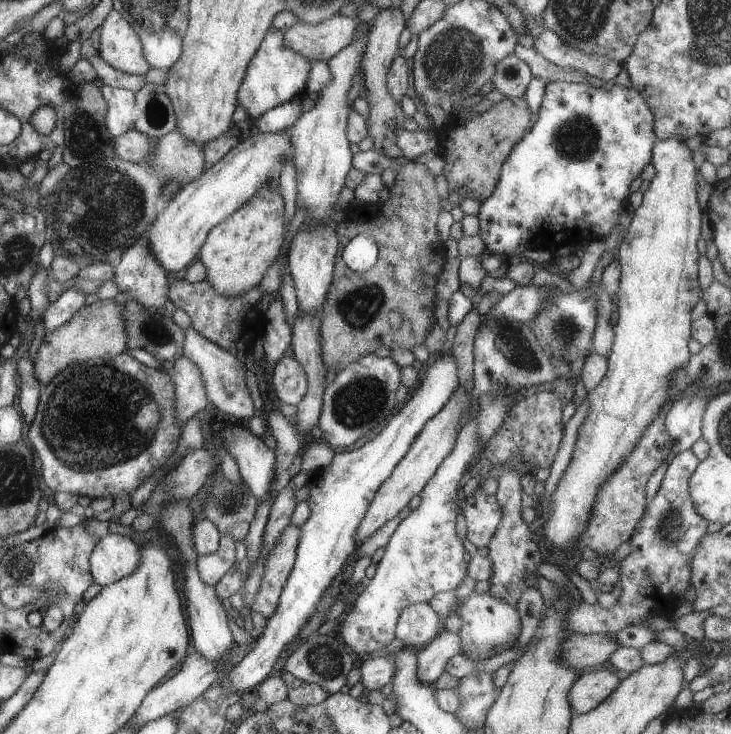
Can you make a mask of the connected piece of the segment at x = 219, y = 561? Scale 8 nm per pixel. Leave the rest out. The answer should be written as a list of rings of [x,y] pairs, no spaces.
[[[223,532],[219,537],[218,548],[215,552],[207,555],[198,555],[195,564],[198,576],[203,584],[214,586],[227,570],[231,570],[235,559],[235,540]]]

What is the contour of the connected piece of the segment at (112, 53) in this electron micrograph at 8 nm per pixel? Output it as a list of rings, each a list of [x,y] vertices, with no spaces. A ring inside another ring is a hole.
[[[111,9],[99,25],[98,43],[97,54],[110,67],[137,76],[149,70],[136,32],[116,10]]]

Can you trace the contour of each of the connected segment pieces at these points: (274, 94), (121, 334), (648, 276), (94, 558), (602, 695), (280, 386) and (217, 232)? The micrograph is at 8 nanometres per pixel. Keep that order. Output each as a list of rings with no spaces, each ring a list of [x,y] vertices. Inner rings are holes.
[[[270,27],[263,36],[255,54],[246,66],[243,78],[237,89],[237,105],[251,118],[259,118],[264,112],[278,104],[304,95],[307,76],[312,62],[301,54],[289,50],[283,44],[283,31]]]
[[[111,299],[98,300],[90,305],[83,305],[61,326],[46,331],[35,352],[33,376],[39,386],[45,386],[58,372],[73,363],[91,359],[110,359],[127,348],[125,326],[121,320],[121,304]]]
[[[666,138],[665,140],[657,140],[651,147],[651,166],[655,168],[655,176],[650,181],[649,187],[643,193],[641,204],[633,211],[631,222],[627,228],[627,232],[624,233],[621,242],[619,243],[616,250],[618,251],[618,262],[620,266],[619,282],[616,290],[617,296],[617,310],[618,319],[617,323],[613,327],[613,342],[611,342],[611,348],[609,348],[609,356],[607,356],[607,372],[605,376],[601,378],[601,382],[597,386],[593,387],[593,390],[586,392],[587,396],[587,412],[585,412],[585,418],[577,429],[577,436],[575,436],[575,443],[573,446],[573,452],[565,470],[563,470],[559,482],[557,482],[555,489],[549,496],[549,512],[547,512],[547,521],[543,523],[542,532],[543,540],[555,548],[555,550],[570,550],[572,549],[573,542],[577,541],[581,530],[585,530],[585,526],[589,524],[589,510],[593,508],[593,498],[597,496],[597,490],[601,486],[601,482],[605,482],[605,478],[609,474],[613,474],[613,470],[621,464],[621,460],[627,458],[627,454],[633,450],[633,446],[639,442],[645,426],[649,426],[649,422],[653,422],[653,418],[657,416],[657,412],[665,406],[665,402],[669,400],[674,394],[671,387],[671,379],[673,372],[684,367],[688,358],[690,357],[689,350],[687,349],[687,342],[690,338],[690,324],[691,322],[691,309],[695,306],[697,300],[699,300],[700,289],[699,282],[697,282],[697,258],[699,258],[699,252],[697,251],[697,240],[699,240],[701,234],[701,213],[697,204],[697,170],[691,157],[692,150],[687,148],[683,144],[684,139],[682,138]]]
[[[108,533],[100,538],[89,555],[93,583],[108,585],[129,576],[139,564],[139,547],[125,535]]]
[[[607,669],[580,674],[569,686],[569,708],[574,715],[589,712],[603,702],[619,685],[619,678]]]
[[[284,354],[277,360],[271,372],[271,384],[278,402],[296,405],[307,392],[307,380],[301,364],[297,364],[293,355]]]
[[[267,180],[245,204],[237,207],[227,218],[218,222],[201,244],[197,258],[205,266],[205,280],[219,296],[233,298],[263,280],[285,238],[285,218],[280,190],[271,190]]]

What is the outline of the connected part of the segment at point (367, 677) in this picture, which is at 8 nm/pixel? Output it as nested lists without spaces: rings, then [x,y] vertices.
[[[385,653],[366,657],[359,666],[360,680],[364,690],[382,690],[383,686],[393,678],[395,664],[393,658],[387,658]]]

